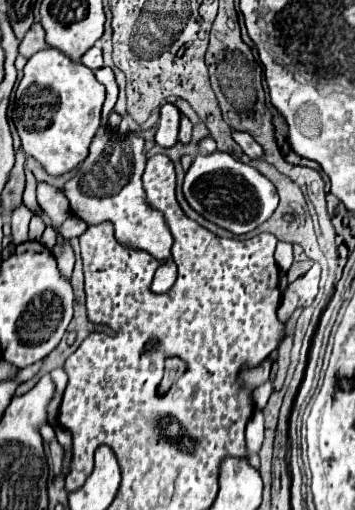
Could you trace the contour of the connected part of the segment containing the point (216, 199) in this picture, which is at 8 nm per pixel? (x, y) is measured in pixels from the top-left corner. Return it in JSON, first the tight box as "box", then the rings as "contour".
{"box":[182,151,278,235],"contour":[[[220,151],[212,155],[198,155],[186,173],[182,189],[188,205],[196,213],[234,235],[246,235],[254,231],[278,207],[276,187],[262,177],[260,171]]]}

